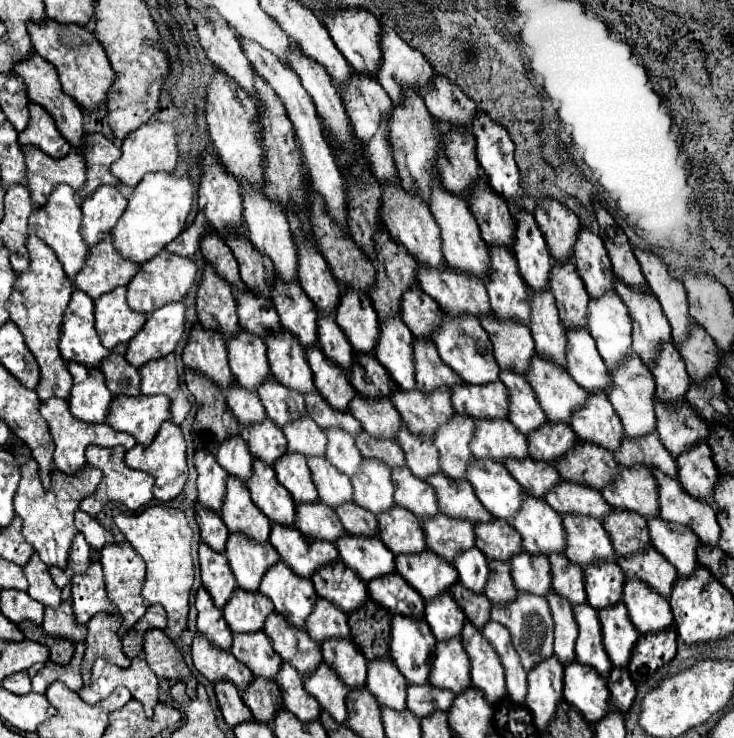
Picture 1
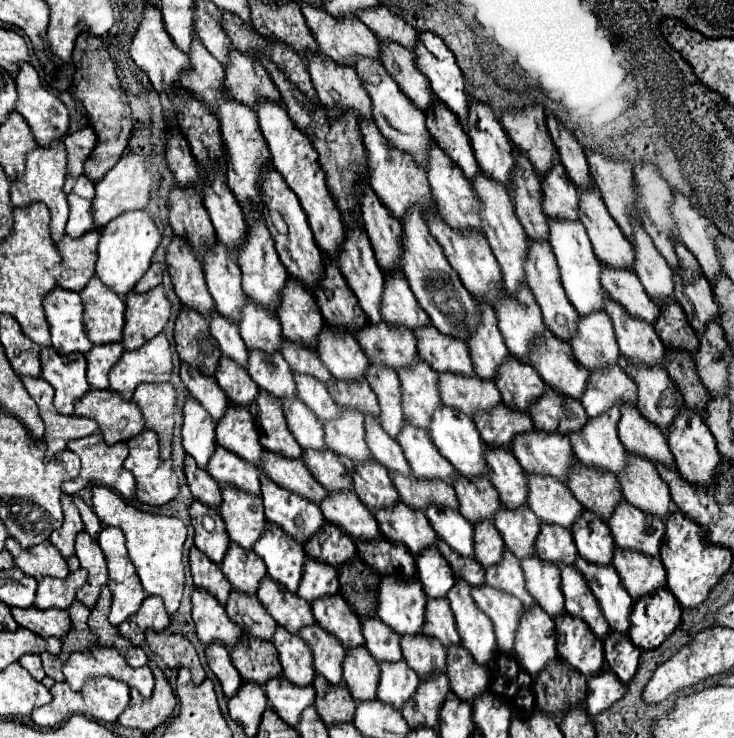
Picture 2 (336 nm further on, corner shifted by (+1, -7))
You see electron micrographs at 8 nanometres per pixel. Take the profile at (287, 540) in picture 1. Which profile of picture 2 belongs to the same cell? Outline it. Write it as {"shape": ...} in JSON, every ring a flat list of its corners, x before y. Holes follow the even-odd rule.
{"shape":[[264,474,260,476,260,482,266,520,278,524,294,540,304,544,304,540,324,526,324,516,318,504,294,492,286,492,286,488,278,488,278,484]]}

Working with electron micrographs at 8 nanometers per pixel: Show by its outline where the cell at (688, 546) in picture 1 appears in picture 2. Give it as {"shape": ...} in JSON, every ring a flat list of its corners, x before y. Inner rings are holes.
{"shape":[[630,452,626,454,626,462,628,466,618,478,624,498,636,508,642,508,644,512,666,520,672,508,672,498,670,488,656,472,656,466,644,460,644,456,634,456]]}

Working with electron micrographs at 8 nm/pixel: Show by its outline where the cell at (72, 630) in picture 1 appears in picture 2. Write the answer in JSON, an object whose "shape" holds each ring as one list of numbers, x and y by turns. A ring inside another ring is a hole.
{"shape":[[78,568,76,572,70,572,66,578,56,580,52,576,42,576,38,580,38,590,36,590,36,606,46,610,46,608,70,608,70,604,76,600,78,588,86,582,86,570]]}

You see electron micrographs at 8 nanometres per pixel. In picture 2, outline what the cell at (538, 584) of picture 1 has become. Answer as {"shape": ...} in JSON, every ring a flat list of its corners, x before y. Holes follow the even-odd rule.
{"shape":[[500,506,500,512,494,516,494,526,502,534,506,548,510,548,518,558,534,554,534,540,540,532,540,520,528,506,516,510]]}

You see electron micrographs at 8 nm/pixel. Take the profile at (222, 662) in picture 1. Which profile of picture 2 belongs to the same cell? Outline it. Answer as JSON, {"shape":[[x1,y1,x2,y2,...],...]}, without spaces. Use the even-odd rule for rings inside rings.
{"shape":[[204,588,192,592,192,618,204,644,224,642,224,646,232,648,242,634,242,628,228,618,226,608]]}

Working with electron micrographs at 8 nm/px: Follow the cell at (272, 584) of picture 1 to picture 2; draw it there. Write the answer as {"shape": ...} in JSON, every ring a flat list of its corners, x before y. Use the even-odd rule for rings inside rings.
{"shape":[[266,522,260,540,252,546,258,556,264,558,268,574,284,584,290,592,298,590,302,570,304,570,304,548,300,542,292,540,278,524]]}

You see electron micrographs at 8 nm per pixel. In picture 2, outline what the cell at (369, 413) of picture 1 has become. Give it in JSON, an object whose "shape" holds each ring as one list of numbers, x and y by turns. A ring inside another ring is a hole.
{"shape":[[324,324,318,338,318,354,330,374,338,380,358,380,364,378,368,368,368,358,364,356,360,344,354,340,352,332,342,332,338,328,328,328]]}

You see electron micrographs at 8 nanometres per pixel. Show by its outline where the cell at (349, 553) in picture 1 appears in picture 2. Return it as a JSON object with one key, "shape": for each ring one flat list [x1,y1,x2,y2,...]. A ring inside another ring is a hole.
{"shape":[[352,490,328,494,324,498,324,504,320,504,320,510,328,522,344,528,354,540,376,540,380,536,374,514]]}

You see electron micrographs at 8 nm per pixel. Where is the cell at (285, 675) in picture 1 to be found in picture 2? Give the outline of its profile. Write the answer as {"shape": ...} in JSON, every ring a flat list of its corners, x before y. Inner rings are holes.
{"shape":[[284,626,276,628,274,646,280,654,284,676,298,686,312,684,312,680,314,680,314,668,312,668,314,658,312,658,310,646,298,634,290,634]]}

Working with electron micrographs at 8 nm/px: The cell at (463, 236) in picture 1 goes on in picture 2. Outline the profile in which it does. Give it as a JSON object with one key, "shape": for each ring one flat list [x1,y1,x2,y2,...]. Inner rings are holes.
{"shape":[[360,58,360,60,356,60,354,68,358,70,358,76,360,76,364,88,368,88,368,96,372,98,372,116,374,116,374,122,380,128,380,132,390,140,390,144,408,152,420,166,424,166,426,150,430,144,430,134,424,124,424,118,426,118,424,112,420,112,416,106,412,106,412,102,408,102,408,96,404,96,404,92,400,92,398,84,392,80,392,76,388,74,388,70,382,66,380,60]]}

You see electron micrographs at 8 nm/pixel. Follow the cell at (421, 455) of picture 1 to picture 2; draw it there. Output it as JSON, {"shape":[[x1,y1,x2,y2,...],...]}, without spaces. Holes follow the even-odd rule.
{"shape":[[370,364,366,372,366,380,372,386,372,390,378,396,380,404,380,424,382,428,396,438,402,424,404,424,404,414,402,414,402,396,400,396,400,380,398,374,380,364]]}

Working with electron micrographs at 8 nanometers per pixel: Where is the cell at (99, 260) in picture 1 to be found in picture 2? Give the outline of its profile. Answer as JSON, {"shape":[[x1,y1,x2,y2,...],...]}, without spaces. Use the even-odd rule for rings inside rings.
{"shape":[[92,230,74,240,70,236,64,236,56,244,58,254,62,258,58,286,72,292,80,292,88,284,88,280,94,276,94,264,98,258,98,252,96,252,98,238,100,234]]}

